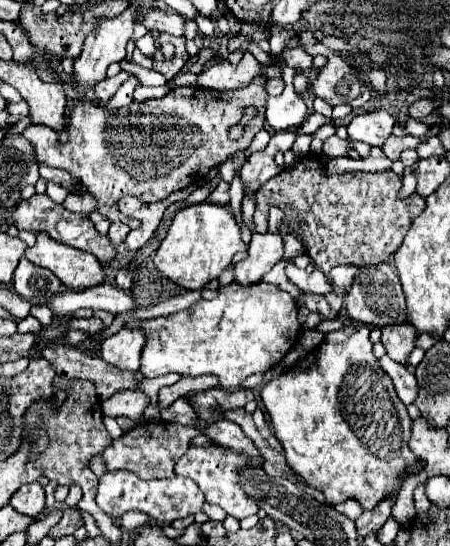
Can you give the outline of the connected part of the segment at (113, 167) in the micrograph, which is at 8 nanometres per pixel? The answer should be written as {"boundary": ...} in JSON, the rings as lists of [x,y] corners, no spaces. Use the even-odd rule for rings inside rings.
{"boundary":[[[36,67],[36,73],[42,81],[60,81],[64,87],[68,101],[68,109],[70,109],[70,139],[66,143],[58,141],[58,135],[54,131],[50,131],[48,127],[40,127],[40,125],[30,125],[22,131],[22,135],[34,145],[36,155],[42,163],[50,165],[50,167],[58,167],[68,171],[74,179],[78,179],[88,193],[94,195],[98,207],[96,211],[106,217],[110,223],[126,223],[131,229],[135,229],[140,222],[134,218],[122,215],[118,211],[118,199],[124,195],[136,195],[140,199],[144,199],[146,203],[152,201],[162,201],[166,199],[170,193],[180,191],[188,185],[194,185],[198,181],[202,181],[210,169],[222,165],[228,157],[232,157],[236,151],[244,151],[248,149],[248,145],[252,143],[254,135],[264,129],[264,99],[268,97],[264,91],[264,83],[266,77],[256,77],[248,87],[238,89],[238,91],[208,91],[208,89],[200,89],[200,87],[180,87],[180,89],[172,89],[166,97],[162,99],[150,99],[144,103],[130,103],[128,107],[120,107],[118,111],[114,109],[106,109],[102,105],[96,105],[92,99],[80,99],[76,95],[76,91],[72,89],[72,83],[60,77],[54,77],[52,69],[46,67]],[[246,107],[254,107],[258,111],[258,115],[246,125],[244,129],[244,137],[240,141],[230,141],[228,139],[228,131],[232,125],[236,125],[242,117],[242,111]]]}

